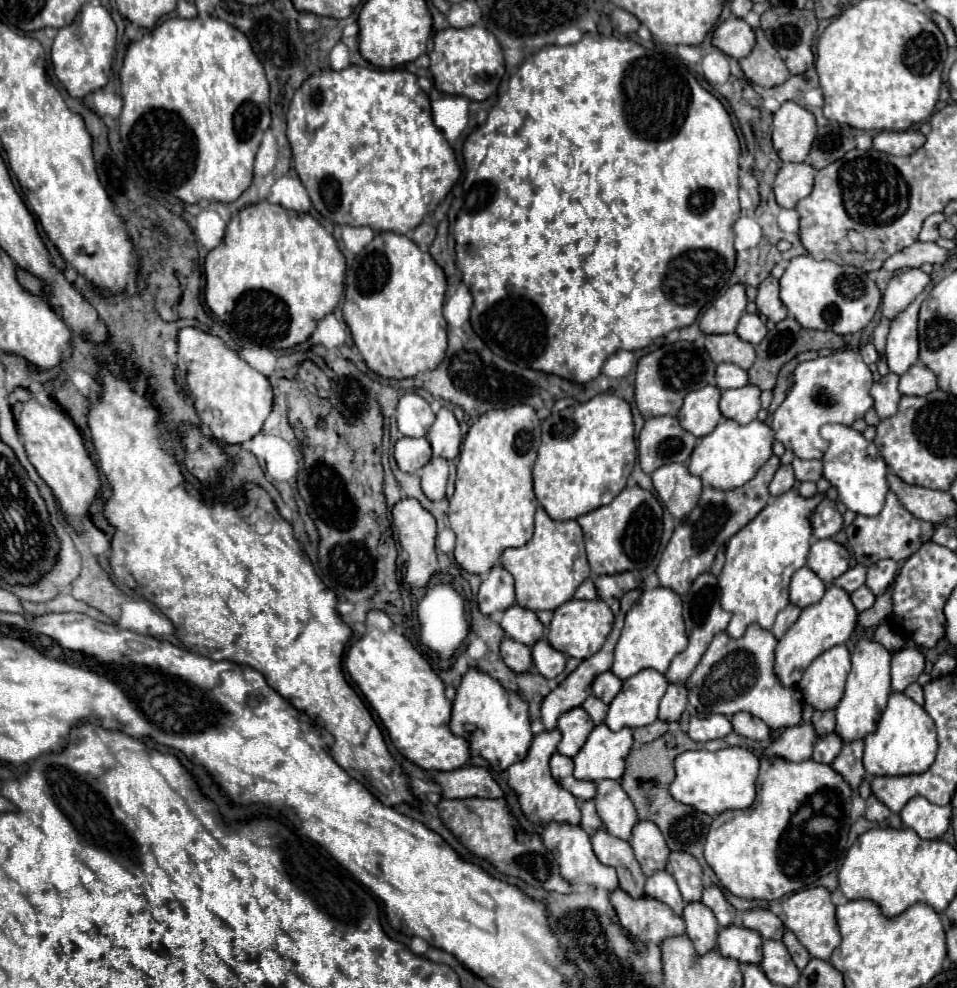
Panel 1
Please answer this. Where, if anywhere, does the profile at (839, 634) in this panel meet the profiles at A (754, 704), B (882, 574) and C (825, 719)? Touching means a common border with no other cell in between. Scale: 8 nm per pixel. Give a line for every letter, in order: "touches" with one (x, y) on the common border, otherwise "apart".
A: touches (773, 670)
B: apart
C: apart

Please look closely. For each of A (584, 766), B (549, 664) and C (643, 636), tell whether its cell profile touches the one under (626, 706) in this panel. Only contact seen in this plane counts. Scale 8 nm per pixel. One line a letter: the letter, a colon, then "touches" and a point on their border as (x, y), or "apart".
A: touches (616, 731)
B: apart
C: touches (644, 669)

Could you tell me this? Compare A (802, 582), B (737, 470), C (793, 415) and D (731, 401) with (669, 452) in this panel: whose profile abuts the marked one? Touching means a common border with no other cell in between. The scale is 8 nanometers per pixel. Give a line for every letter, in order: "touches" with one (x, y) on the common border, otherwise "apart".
A: apart
B: touches (692, 450)
C: apart
D: apart

